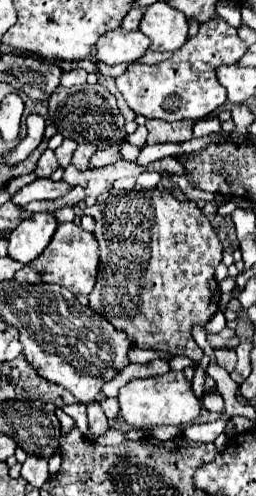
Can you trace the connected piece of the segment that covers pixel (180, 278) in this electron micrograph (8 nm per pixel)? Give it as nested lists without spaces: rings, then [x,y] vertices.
[[[162,179],[162,183],[156,187],[156,189],[150,189],[150,191],[118,191],[118,193],[112,193],[106,201],[96,201],[92,207],[76,207],[76,215],[84,217],[84,215],[90,215],[96,223],[96,229],[94,229],[94,237],[98,239],[98,247],[100,247],[100,263],[98,263],[98,281],[96,281],[96,287],[94,291],[88,295],[90,299],[90,307],[94,311],[98,311],[100,315],[104,315],[110,323],[114,323],[116,329],[122,329],[126,331],[126,335],[134,341],[136,347],[140,349],[158,349],[158,351],[170,351],[174,355],[184,355],[184,357],[190,357],[192,361],[200,361],[202,357],[202,349],[194,343],[190,331],[194,325],[206,325],[212,315],[218,311],[218,301],[220,301],[220,289],[218,289],[218,283],[214,279],[214,269],[216,265],[222,261],[222,243],[220,239],[216,237],[216,231],[214,227],[210,225],[210,221],[202,215],[202,211],[196,207],[194,201],[186,201],[186,203],[180,203],[176,201],[172,195],[170,195],[170,187],[174,183],[168,181],[168,179]]]

